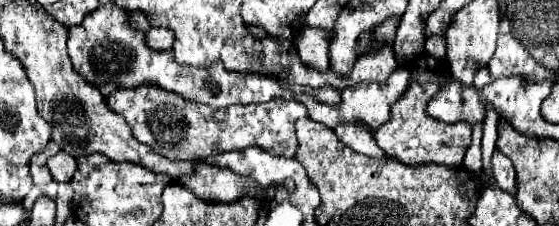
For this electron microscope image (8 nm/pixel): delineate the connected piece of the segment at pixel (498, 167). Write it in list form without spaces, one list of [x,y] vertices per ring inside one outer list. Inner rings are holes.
[[[499,151],[493,153],[491,163],[493,163],[493,175],[497,179],[497,185],[503,191],[515,195],[515,169],[513,169],[513,163]]]

